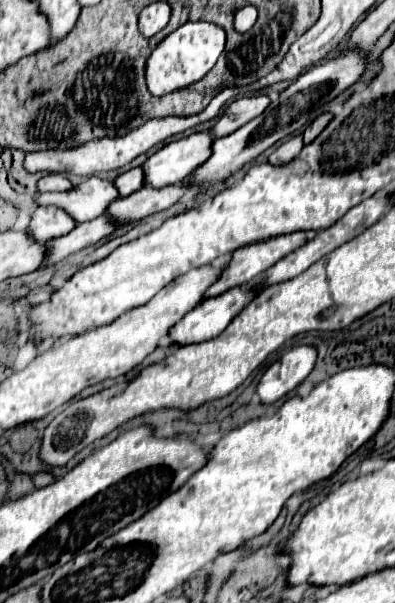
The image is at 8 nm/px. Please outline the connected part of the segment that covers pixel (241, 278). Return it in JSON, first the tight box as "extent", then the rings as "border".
{"extent":[205,230,315,298],"border":[[[299,230],[285,234],[281,238],[267,238],[263,242],[253,242],[251,246],[243,246],[235,250],[229,266],[221,274],[221,278],[207,290],[205,298],[219,296],[227,292],[233,286],[243,286],[253,282],[263,270],[269,270],[279,258],[285,258],[291,254],[291,250],[297,250],[311,238],[315,238],[315,230]]]}

